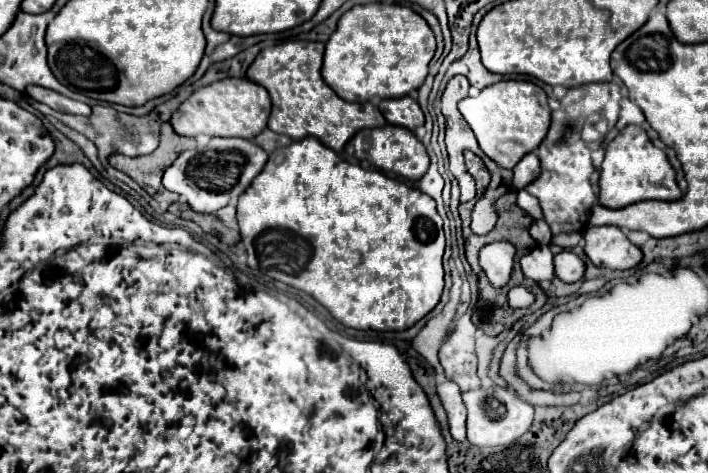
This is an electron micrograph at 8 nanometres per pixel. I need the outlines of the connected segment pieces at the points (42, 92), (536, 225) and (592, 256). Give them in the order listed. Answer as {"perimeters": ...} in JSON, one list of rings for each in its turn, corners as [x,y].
{"perimeters":[[[[29,86],[25,92],[27,92],[31,98],[35,98],[37,102],[51,106],[53,110],[69,112],[69,114],[81,114],[81,116],[89,116],[89,114],[91,114],[91,108],[89,108],[85,102],[67,98],[67,96],[63,96],[63,94],[55,92],[55,90],[41,88],[41,86]]],[[[533,220],[529,234],[533,236],[533,240],[537,240],[537,244],[551,244],[551,228],[545,220]]],[[[589,226],[583,238],[585,254],[597,268],[629,270],[643,260],[643,252],[615,226]]]]}

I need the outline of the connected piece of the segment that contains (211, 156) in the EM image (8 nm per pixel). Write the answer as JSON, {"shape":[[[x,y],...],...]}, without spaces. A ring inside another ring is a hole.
{"shape":[[[207,138],[195,150],[185,150],[163,174],[163,186],[187,200],[195,212],[217,212],[227,204],[235,204],[239,194],[251,184],[267,162],[263,148],[243,138]]]}

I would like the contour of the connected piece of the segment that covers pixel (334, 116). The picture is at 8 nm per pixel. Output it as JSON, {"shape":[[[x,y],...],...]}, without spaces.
{"shape":[[[295,40],[279,46],[271,46],[263,50],[247,70],[247,78],[265,86],[271,96],[271,116],[269,128],[277,134],[287,134],[293,140],[305,138],[305,134],[315,136],[327,148],[341,152],[349,138],[363,128],[377,128],[387,124],[375,104],[353,104],[341,100],[323,80],[321,64],[323,64],[323,42],[307,42]]]}

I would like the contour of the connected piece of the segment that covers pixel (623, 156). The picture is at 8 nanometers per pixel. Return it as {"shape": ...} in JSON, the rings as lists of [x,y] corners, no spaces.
{"shape":[[[639,126],[623,128],[607,146],[605,160],[599,174],[599,204],[611,210],[625,208],[641,200],[679,200],[681,190],[675,182],[675,170],[671,168],[663,150],[655,148]]]}

